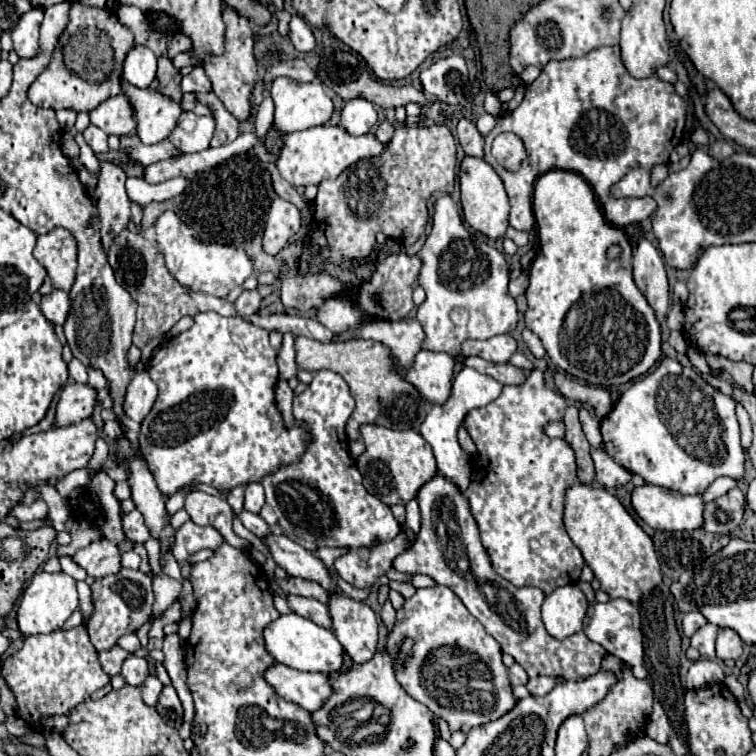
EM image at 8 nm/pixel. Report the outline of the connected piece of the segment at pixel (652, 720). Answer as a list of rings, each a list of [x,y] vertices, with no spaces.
[[[654,699],[654,709],[652,709],[652,715],[648,717],[648,723],[646,723],[646,735],[658,743],[666,743],[666,739],[670,735],[670,725],[668,725],[668,719],[666,719],[664,709],[658,699]]]

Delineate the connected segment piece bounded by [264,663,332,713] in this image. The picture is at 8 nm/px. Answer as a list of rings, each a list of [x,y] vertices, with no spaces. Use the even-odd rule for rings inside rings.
[[[276,663],[264,677],[278,691],[278,695],[282,695],[286,701],[298,703],[310,713],[320,709],[320,705],[324,705],[324,701],[328,701],[332,695],[332,687],[328,685],[328,677],[324,673],[302,673]]]

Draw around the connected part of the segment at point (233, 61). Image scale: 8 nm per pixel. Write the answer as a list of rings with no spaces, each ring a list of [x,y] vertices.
[[[224,5],[222,9],[222,19],[226,23],[226,35],[224,35],[224,53],[222,55],[208,55],[204,57],[204,71],[212,81],[214,93],[220,97],[220,101],[224,103],[224,107],[240,121],[248,119],[250,115],[250,93],[256,85],[258,79],[258,67],[256,67],[256,59],[254,59],[254,29],[250,27],[248,17],[240,17],[236,13],[236,9],[228,9],[228,5]]]

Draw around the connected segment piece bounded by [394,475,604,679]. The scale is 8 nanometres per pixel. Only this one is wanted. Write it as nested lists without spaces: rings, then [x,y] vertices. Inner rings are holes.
[[[436,475],[420,491],[418,503],[422,513],[422,529],[414,545],[394,559],[394,569],[406,575],[428,575],[438,585],[450,587],[464,607],[474,615],[484,629],[500,643],[502,651],[512,655],[518,665],[524,667],[528,677],[562,677],[580,679],[580,675],[592,675],[600,669],[604,659],[604,647],[590,641],[584,631],[568,637],[554,639],[546,633],[540,619],[540,607],[544,593],[536,587],[514,587],[500,577],[480,543],[478,527],[470,515],[466,497],[448,479]]]

